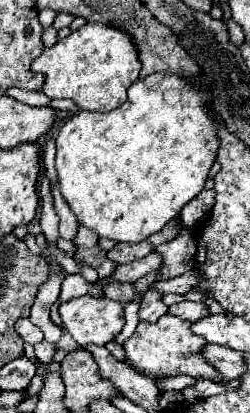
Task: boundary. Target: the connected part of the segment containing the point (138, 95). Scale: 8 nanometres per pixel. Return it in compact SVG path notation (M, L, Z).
M156 72L156 74L146 76L144 80L142 78L136 80L130 86L130 90L128 90L128 100L122 106L118 106L116 110L112 110L108 114L80 110L78 114L74 114L60 128L60 134L56 138L56 148L58 148L58 152L56 152L56 168L58 168L58 180L60 180L62 196L70 204L70 208L76 214L78 222L82 222L90 230L96 230L96 234L100 238L110 238L110 240L116 240L116 242L142 242L144 238L148 238L148 236L156 234L158 230L162 230L162 226L166 222L178 218L182 206L204 190L208 172L210 172L210 168L212 168L212 164L216 160L218 148L220 148L220 140L218 140L218 134L216 134L218 132L218 120L214 118L212 102L214 102L212 84L210 84L210 80L204 74L200 74L198 78L188 80L188 78L182 78L180 74L162 74L162 72Z

